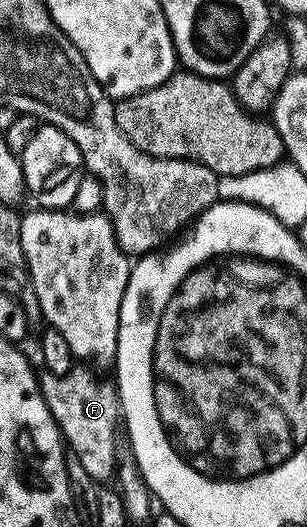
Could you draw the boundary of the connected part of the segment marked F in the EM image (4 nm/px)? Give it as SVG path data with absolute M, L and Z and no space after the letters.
M79 364L65 376L48 374L38 375L39 391L59 426L64 443L76 454L83 468L92 480L107 484L116 477L119 469L119 438L121 442L121 411L119 409L119 392L114 381L99 382L94 369Z

